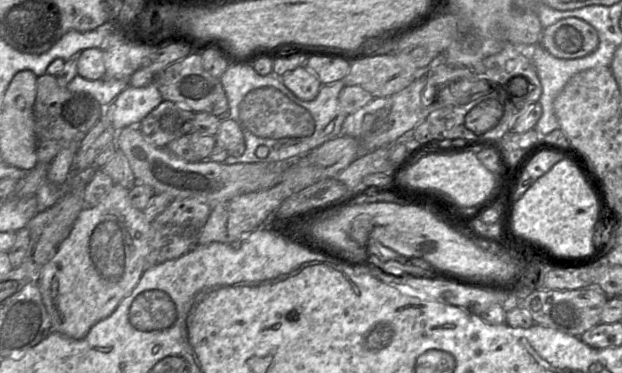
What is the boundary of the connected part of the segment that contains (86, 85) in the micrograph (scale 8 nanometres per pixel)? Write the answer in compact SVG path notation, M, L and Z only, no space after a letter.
M76 75L68 84L71 92L82 92L94 97L103 107L108 106L128 86L128 80L87 80Z

